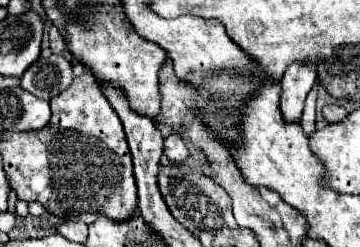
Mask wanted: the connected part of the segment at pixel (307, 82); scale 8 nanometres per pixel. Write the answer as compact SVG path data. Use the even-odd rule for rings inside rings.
M291 64L281 80L281 114L285 122L301 122L305 96L317 82L317 72L309 64Z

